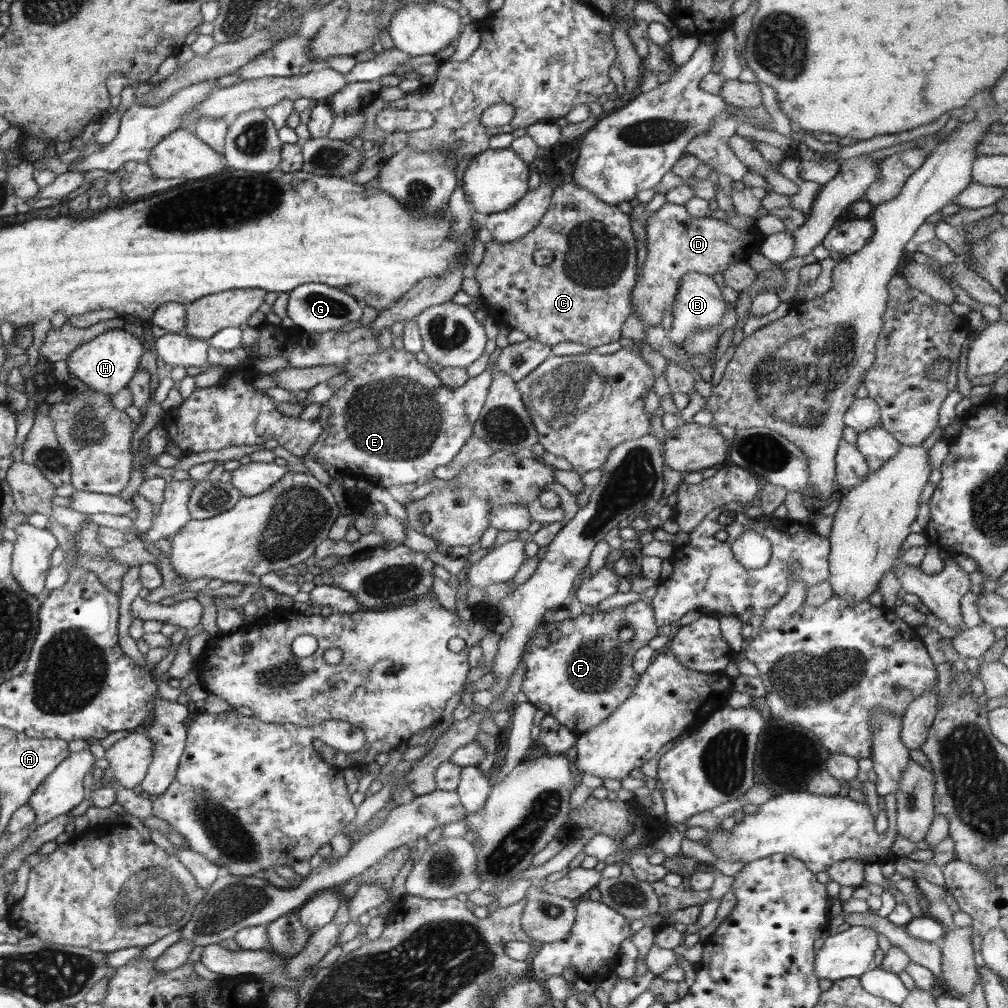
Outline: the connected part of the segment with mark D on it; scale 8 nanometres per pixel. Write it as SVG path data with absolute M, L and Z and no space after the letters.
M745 187L738 192L732 190L733 206L737 214L755 220L754 225L747 230L739 230L730 225L729 219L723 221L710 216L692 216L684 205L671 202L664 203L645 220L647 258L631 293L633 312L639 314L645 325L645 333L650 326L662 324L665 312L671 313L680 281L687 272L700 272L712 277L718 272L724 272L735 262L746 261L750 250L759 250L766 236L756 230L756 219L761 217L758 208L767 192L762 187Z

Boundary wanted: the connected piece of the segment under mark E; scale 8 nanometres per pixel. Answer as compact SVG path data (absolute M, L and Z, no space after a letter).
M266 322L258 327L262 331L260 339L258 340L258 345L256 345L256 353L244 349L240 346L228 354L223 354L220 356L220 352L216 350L216 347L210 348L210 360L209 364L219 364L227 369L236 368L244 363L244 360L248 357L253 358L264 358L270 356L276 356L277 354L285 354L288 356L290 361L289 366L298 368L310 368L311 366L324 366L324 365L336 365L341 368L340 373L344 373L347 376L347 383L338 389L338 392L333 394L333 397L322 403L320 414L317 420L322 423L322 434L318 437L318 440L310 447L308 457L317 457L318 461L321 463L328 463L330 466L338 469L338 472L344 474L345 478L354 478L360 482L360 478L364 478L366 483L374 484L374 486L382 486L382 488L388 488L388 486L402 485L405 486L409 483L416 483L419 478L424 478L431 474L435 468L438 466L450 465L452 458L456 458L457 454L461 451L461 448L466 444L466 441L473 435L473 428L475 422L479 419L480 413L482 412L482 407L484 406L486 397L489 393L489 388L491 385L491 380L493 379L492 373L488 368L476 377L471 377L464 386L459 386L458 388L448 388L441 383L439 376L434 373L432 369L429 369L427 365L418 363L416 361L416 355L413 352L408 352L406 349L395 349L393 348L381 348L379 341L377 340L378 334L373 332L372 328L367 327L356 327L349 332L344 333L340 331L339 328L333 328L332 330L326 332L306 332L301 330L298 326L294 327L283 327L281 324L273 324Z

